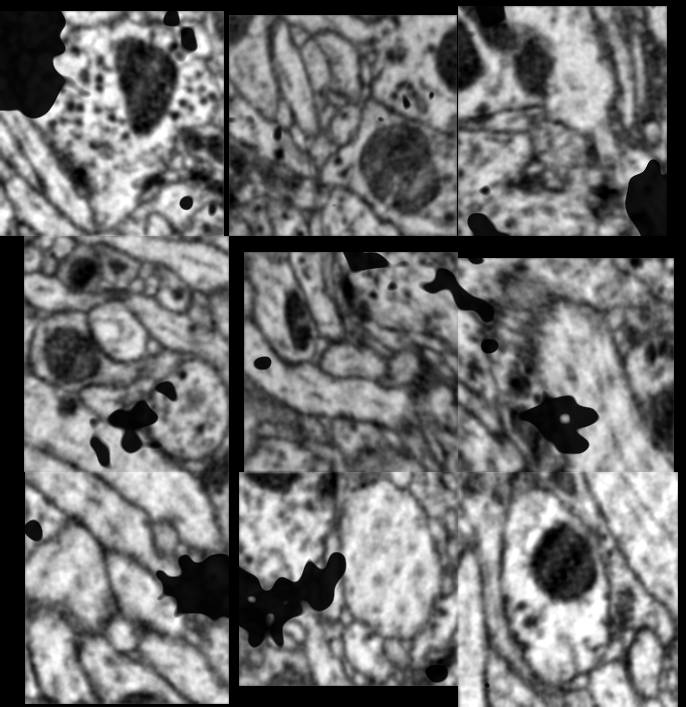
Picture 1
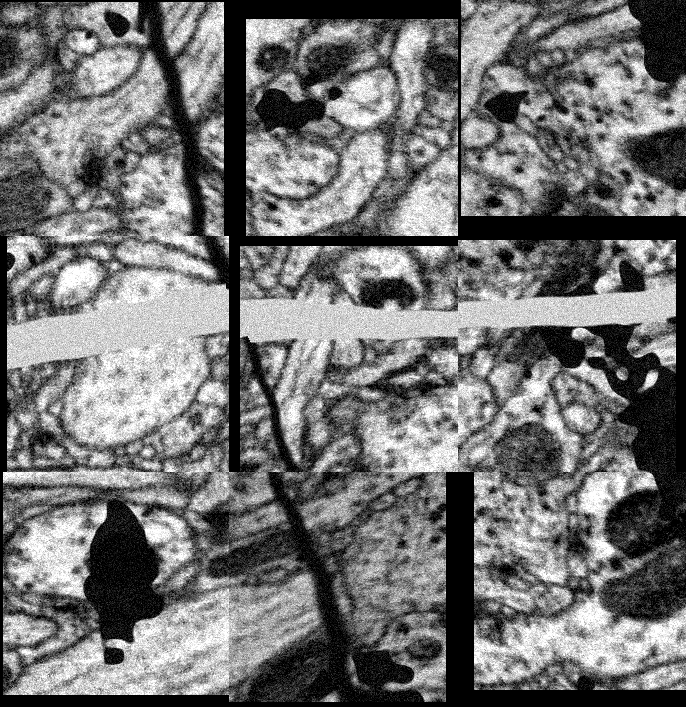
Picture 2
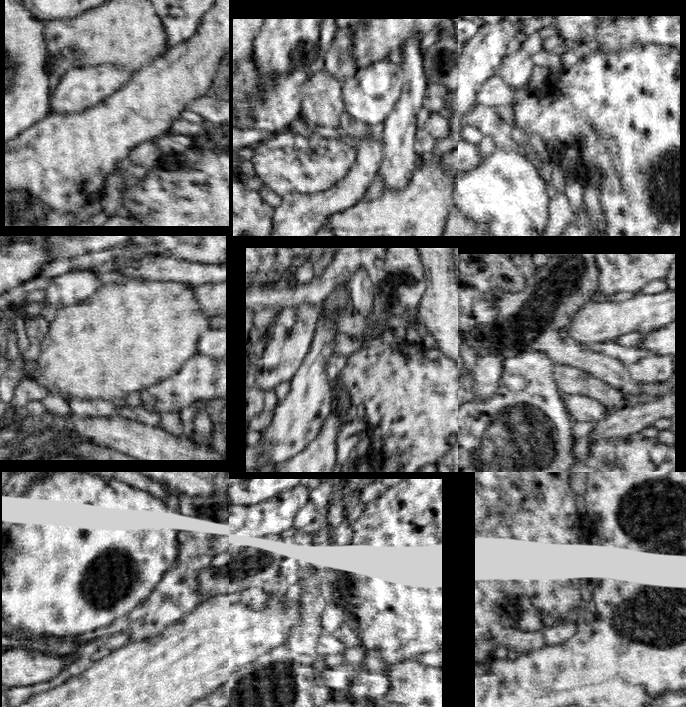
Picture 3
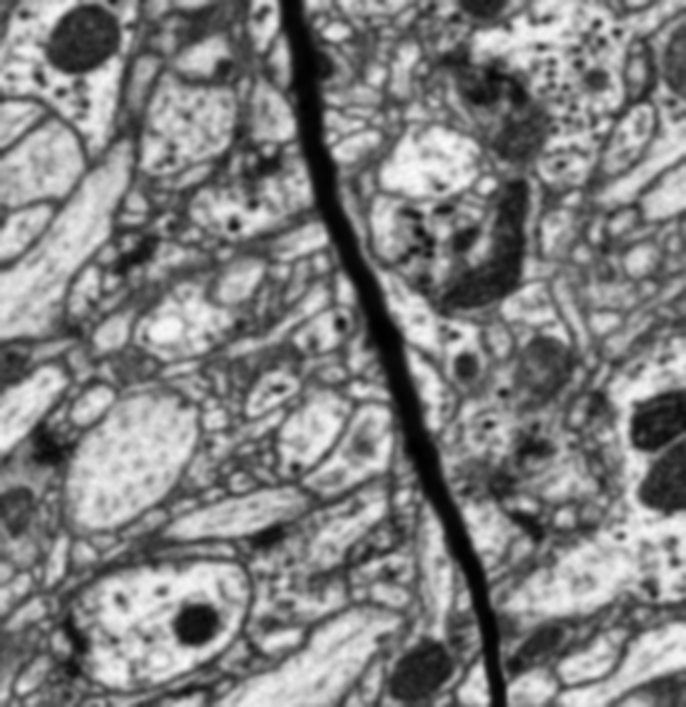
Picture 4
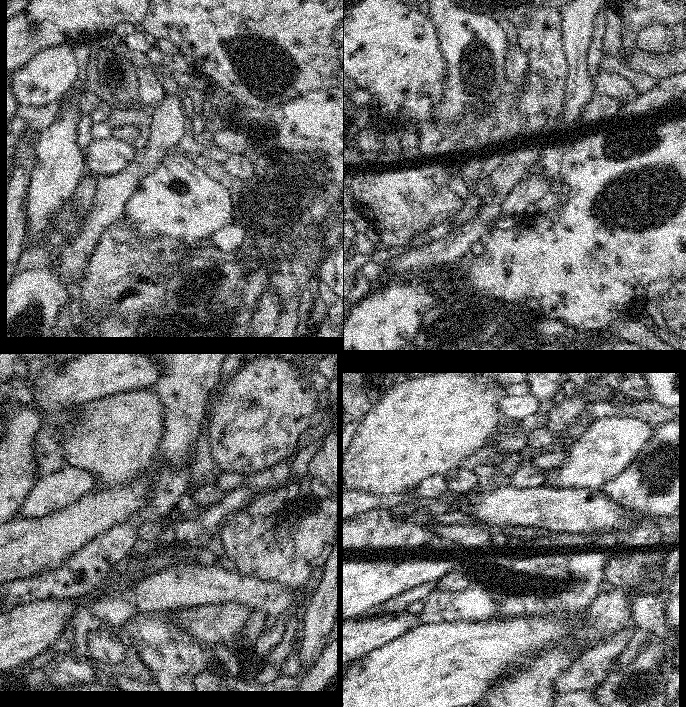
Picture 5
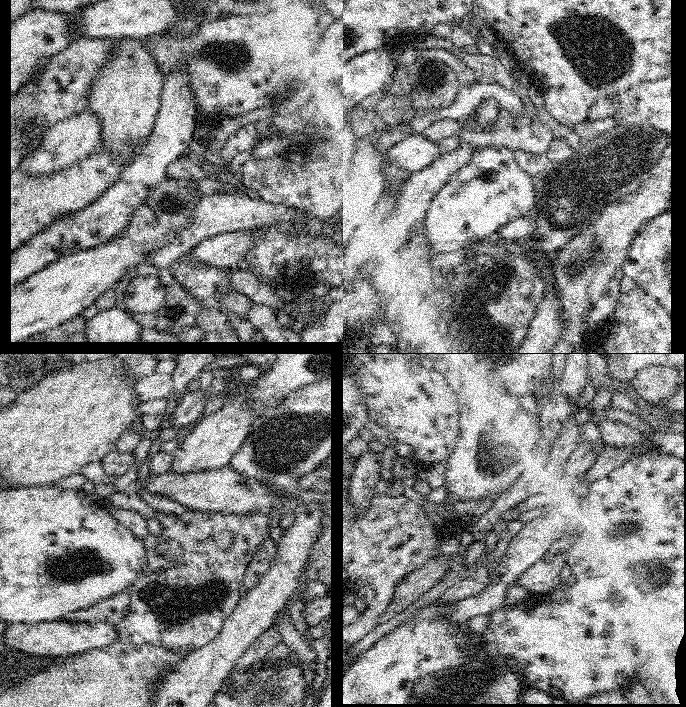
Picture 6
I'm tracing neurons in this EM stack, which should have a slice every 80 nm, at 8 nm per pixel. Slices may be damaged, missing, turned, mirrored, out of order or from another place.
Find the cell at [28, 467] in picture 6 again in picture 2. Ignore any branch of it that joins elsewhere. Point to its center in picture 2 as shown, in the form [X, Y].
[141, 380]

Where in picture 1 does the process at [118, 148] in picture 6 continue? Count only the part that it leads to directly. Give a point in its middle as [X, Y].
[73, 570]

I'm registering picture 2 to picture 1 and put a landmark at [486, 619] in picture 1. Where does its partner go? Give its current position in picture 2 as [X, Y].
[85, 491]

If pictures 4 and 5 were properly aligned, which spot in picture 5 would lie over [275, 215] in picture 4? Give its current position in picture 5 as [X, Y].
[287, 558]

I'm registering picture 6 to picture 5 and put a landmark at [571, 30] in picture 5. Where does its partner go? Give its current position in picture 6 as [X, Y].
[569, 368]

